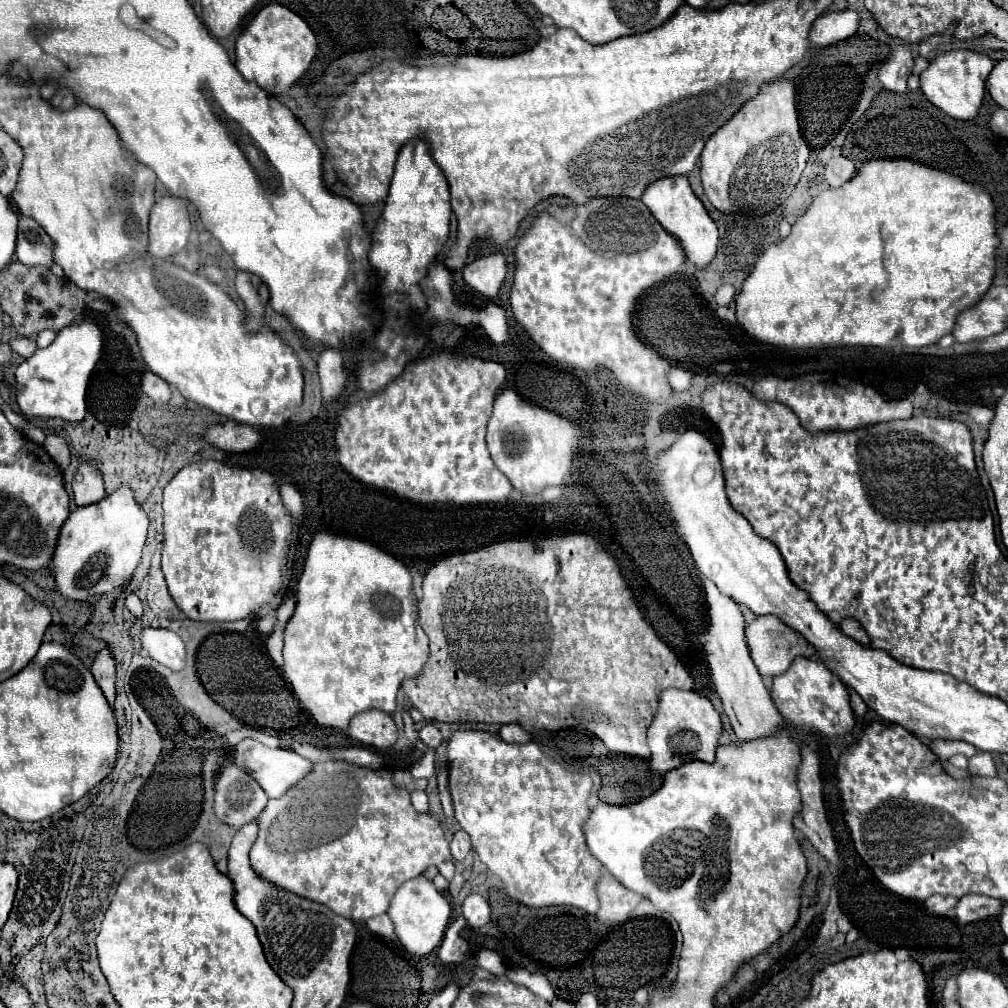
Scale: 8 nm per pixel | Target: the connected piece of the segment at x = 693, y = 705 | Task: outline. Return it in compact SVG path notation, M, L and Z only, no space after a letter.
M665 689L659 695L659 707L653 715L651 725L647 727L647 745L651 749L651 769L655 773L667 773L687 759L713 761L715 747L719 745L721 735L721 717L711 705L711 701L695 691Z

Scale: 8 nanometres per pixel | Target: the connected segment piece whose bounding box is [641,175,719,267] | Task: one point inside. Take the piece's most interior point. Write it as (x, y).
(671, 199)

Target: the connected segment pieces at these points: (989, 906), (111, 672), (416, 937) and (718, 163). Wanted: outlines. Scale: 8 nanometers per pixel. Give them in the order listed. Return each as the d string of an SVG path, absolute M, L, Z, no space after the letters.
M963 895L955 905L955 917L961 923L973 923L999 915L1001 901L987 895Z
M103 649L97 653L95 663L91 667L91 673L93 673L97 685L101 687L107 703L113 705L116 698L116 664L111 653L109 653L109 649Z
M421 875L421 877L409 879L407 883L403 883L397 889L387 913L395 925L395 933L401 941L401 945L409 953L423 957L423 955L429 955L441 943L443 933L445 933L447 923L449 923L449 917L451 917L451 907L449 907L447 897L443 893L439 893L435 889L435 885Z
M775 79L773 83L763 83L759 93L751 97L743 107L735 113L735 119L729 119L715 135L711 135L703 149L701 159L701 179L703 189L709 201L721 211L743 211L743 213L767 213L781 205L795 183L799 181L805 163L809 159L809 145L801 135L799 113L795 103L795 81L793 79Z

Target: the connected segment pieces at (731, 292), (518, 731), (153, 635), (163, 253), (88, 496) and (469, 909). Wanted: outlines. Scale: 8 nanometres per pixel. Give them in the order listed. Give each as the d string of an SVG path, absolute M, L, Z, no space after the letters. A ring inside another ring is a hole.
M721 285L715 293L715 301L719 305L729 305L733 301L733 297L735 297L735 287L731 287L731 285Z
M507 723L499 729L499 735L503 737L503 741L515 741L515 743L527 743L531 741L531 733L527 729L523 729L519 723Z
M145 625L139 631L139 641L143 651L161 665L173 671L181 671L185 667L185 645L175 631Z
M163 197L151 209L149 247L151 259L169 259L179 253L189 239L191 221L187 217L187 201L179 197Z
M83 463L75 477L73 477L73 493L75 493L75 503L77 505L91 505L97 503L105 497L105 487L103 487L103 477L95 465Z
M471 893L465 901L463 901L463 917L467 919L467 923L475 929L483 927L485 923L489 923L489 915L491 915L491 909L489 909L489 903L487 899L483 899L481 895L477 893Z

